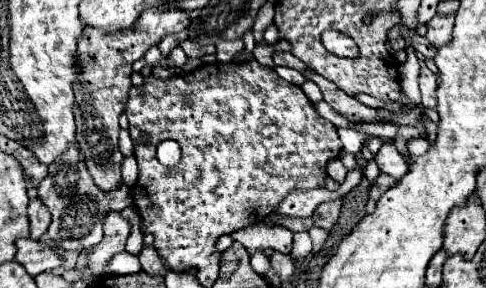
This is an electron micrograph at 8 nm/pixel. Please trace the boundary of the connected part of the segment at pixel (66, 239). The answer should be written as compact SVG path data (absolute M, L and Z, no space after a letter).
M73 145L67 147L67 151L65 151L57 161L53 161L53 163L49 165L49 173L47 173L47 177L37 185L37 189L39 189L39 197L43 199L43 203L45 203L45 205L49 207L49 211L51 211L51 225L49 225L49 229L47 229L47 235L53 239L53 243L55 243L57 247L61 247L61 249L65 249L65 251L81 251L81 249L85 249L85 247L97 245L97 243L101 241L101 237L103 237L103 219L105 219L105 215L107 215L109 211L123 211L125 207L131 205L131 189L129 189L127 185L121 185L119 189L107 193L107 191L101 191L101 189L93 183L93 179L91 179L87 167L85 167L85 163L83 163L83 159L79 157L79 149L73 147Z

